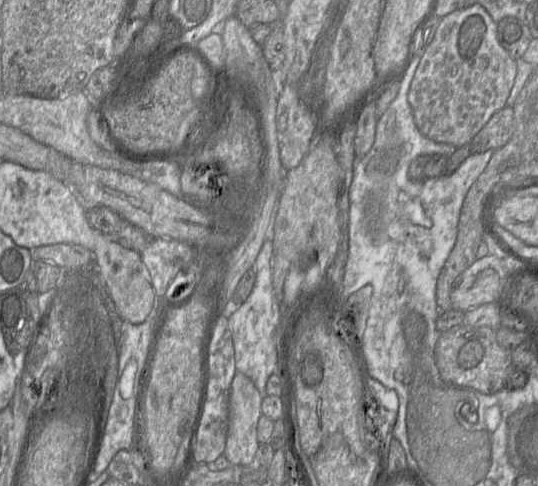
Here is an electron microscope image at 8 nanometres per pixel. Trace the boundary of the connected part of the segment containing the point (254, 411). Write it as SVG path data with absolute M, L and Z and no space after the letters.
M236 372L230 390L228 404L228 432L224 456L231 465L248 466L255 463L255 456L259 447L257 427L262 415L261 404L263 396L254 382L245 374Z

